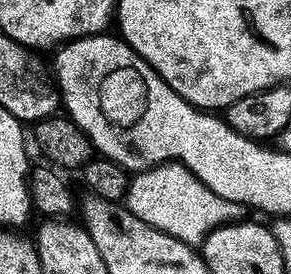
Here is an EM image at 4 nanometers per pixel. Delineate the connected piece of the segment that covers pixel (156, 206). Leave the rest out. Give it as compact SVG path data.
M156 164L143 172L133 173L126 185L125 211L136 214L146 227L160 230L163 236L176 238L179 244L200 246L221 224L232 224L244 216L243 205L228 202L220 194L212 194L192 170L183 164Z

